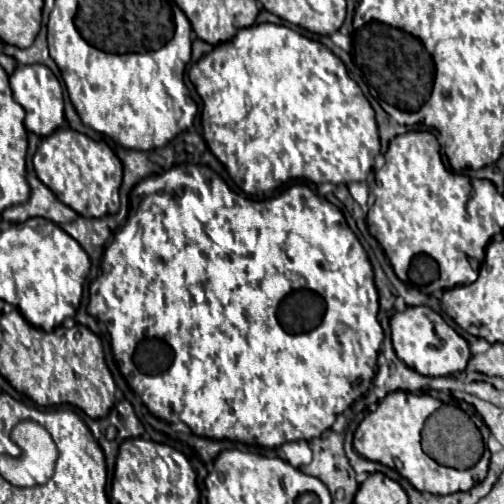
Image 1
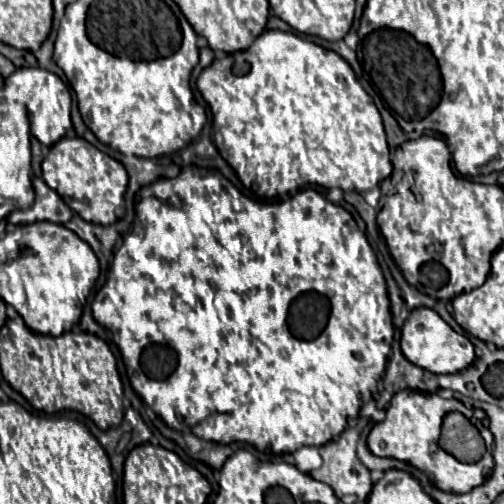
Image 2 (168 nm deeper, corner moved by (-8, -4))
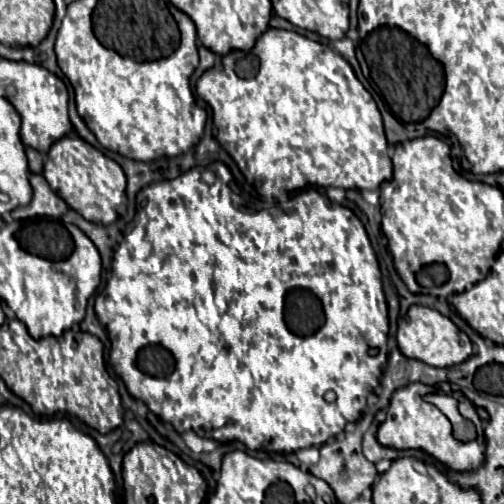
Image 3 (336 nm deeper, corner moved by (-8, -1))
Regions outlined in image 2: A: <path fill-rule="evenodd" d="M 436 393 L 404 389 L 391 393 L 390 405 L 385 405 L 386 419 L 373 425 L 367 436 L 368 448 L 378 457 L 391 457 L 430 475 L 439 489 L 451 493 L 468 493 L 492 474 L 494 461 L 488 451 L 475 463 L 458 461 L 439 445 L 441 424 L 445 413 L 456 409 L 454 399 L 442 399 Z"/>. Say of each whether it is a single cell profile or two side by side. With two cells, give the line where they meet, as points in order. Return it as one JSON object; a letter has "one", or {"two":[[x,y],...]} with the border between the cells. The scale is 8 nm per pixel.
{"A":"one"}

